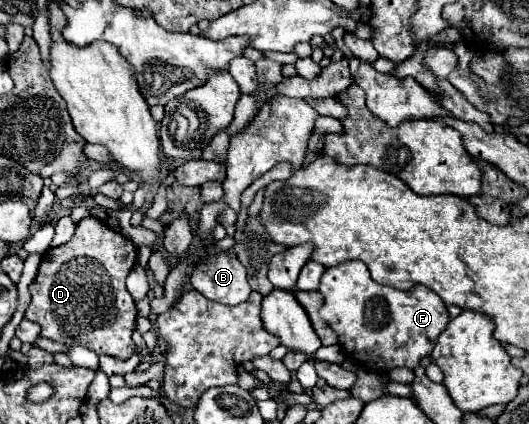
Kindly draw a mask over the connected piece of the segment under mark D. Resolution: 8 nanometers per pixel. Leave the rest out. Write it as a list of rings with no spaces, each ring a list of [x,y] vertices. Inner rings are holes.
[[[85,217],[77,223],[69,243],[45,253],[39,273],[29,285],[31,303],[25,311],[25,319],[41,325],[41,337],[65,345],[79,343],[97,355],[129,359],[135,351],[131,333],[135,329],[137,309],[125,289],[125,279],[135,263],[137,247],[129,237],[95,217]],[[91,261],[97,261],[95,267],[91,267]],[[105,271],[109,279],[105,279]]]

